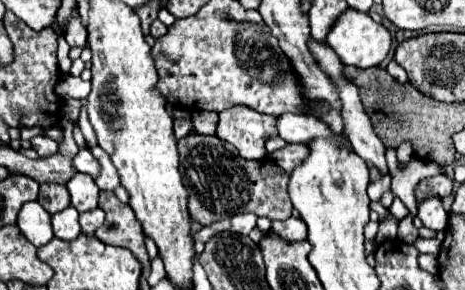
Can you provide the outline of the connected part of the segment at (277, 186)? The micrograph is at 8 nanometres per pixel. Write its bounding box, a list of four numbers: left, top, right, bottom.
[177,135,291,225]

